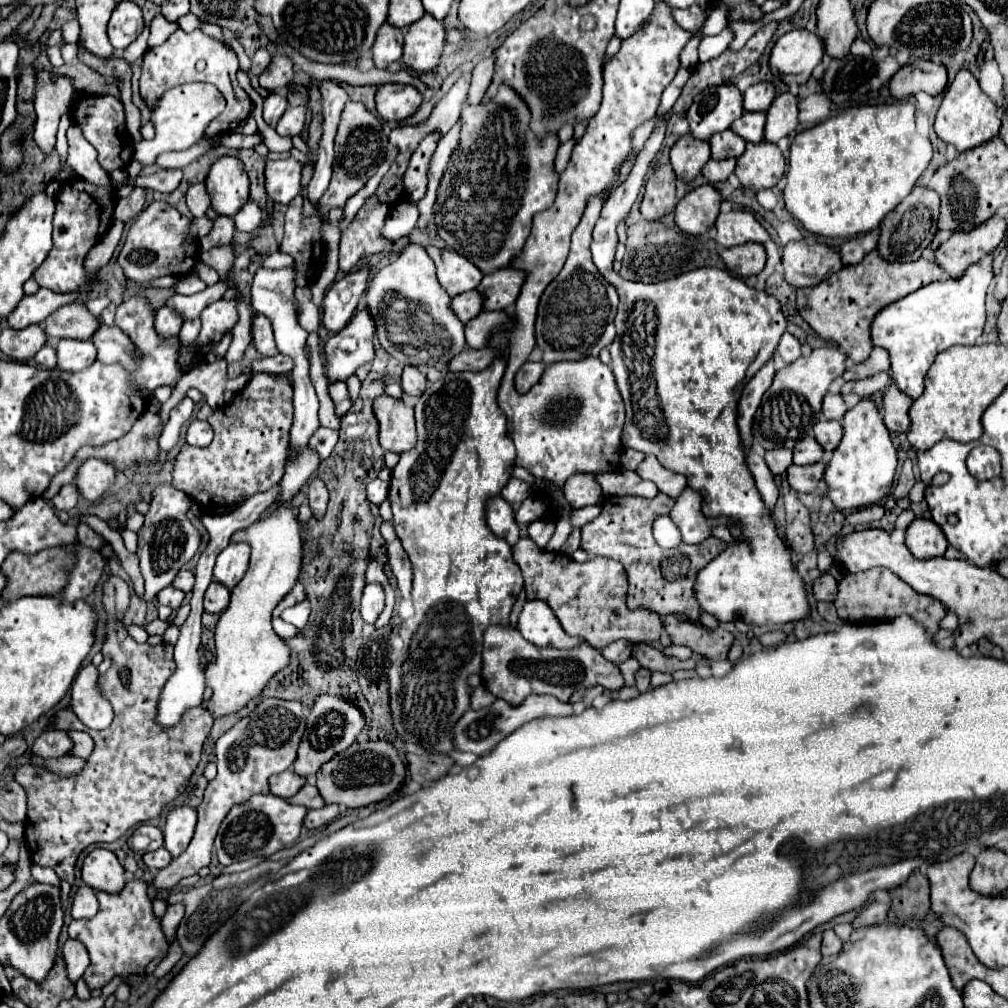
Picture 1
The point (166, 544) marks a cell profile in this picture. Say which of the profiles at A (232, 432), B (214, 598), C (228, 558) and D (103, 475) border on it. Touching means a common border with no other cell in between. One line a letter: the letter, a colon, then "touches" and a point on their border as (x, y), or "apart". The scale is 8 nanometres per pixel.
A: touches (182, 490)
B: apart
C: apart
D: apart

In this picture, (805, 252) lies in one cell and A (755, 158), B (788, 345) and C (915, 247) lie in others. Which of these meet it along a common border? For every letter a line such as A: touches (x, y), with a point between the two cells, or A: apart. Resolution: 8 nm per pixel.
A: apart
B: apart
C: apart

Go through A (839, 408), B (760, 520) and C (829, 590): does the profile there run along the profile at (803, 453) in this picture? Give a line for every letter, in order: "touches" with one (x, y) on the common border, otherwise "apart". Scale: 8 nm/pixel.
A: apart
B: apart
C: apart

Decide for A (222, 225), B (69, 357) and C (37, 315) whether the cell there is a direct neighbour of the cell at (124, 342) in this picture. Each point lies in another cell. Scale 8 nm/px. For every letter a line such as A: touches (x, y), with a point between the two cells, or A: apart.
A: apart
B: touches (95, 348)
C: apart

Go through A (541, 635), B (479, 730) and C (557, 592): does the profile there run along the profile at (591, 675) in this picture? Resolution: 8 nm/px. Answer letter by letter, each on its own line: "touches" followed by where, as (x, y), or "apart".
A: touches (544, 645)
B: touches (511, 704)
C: touches (591, 645)

